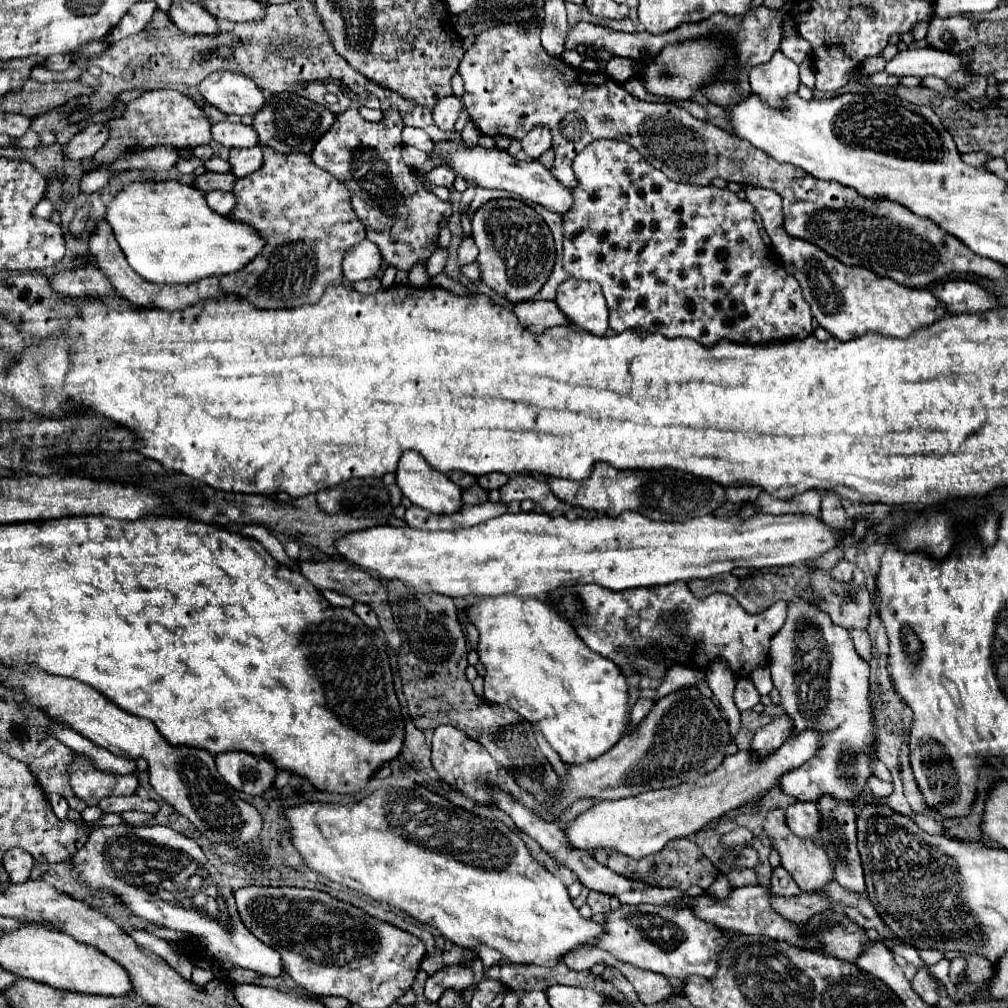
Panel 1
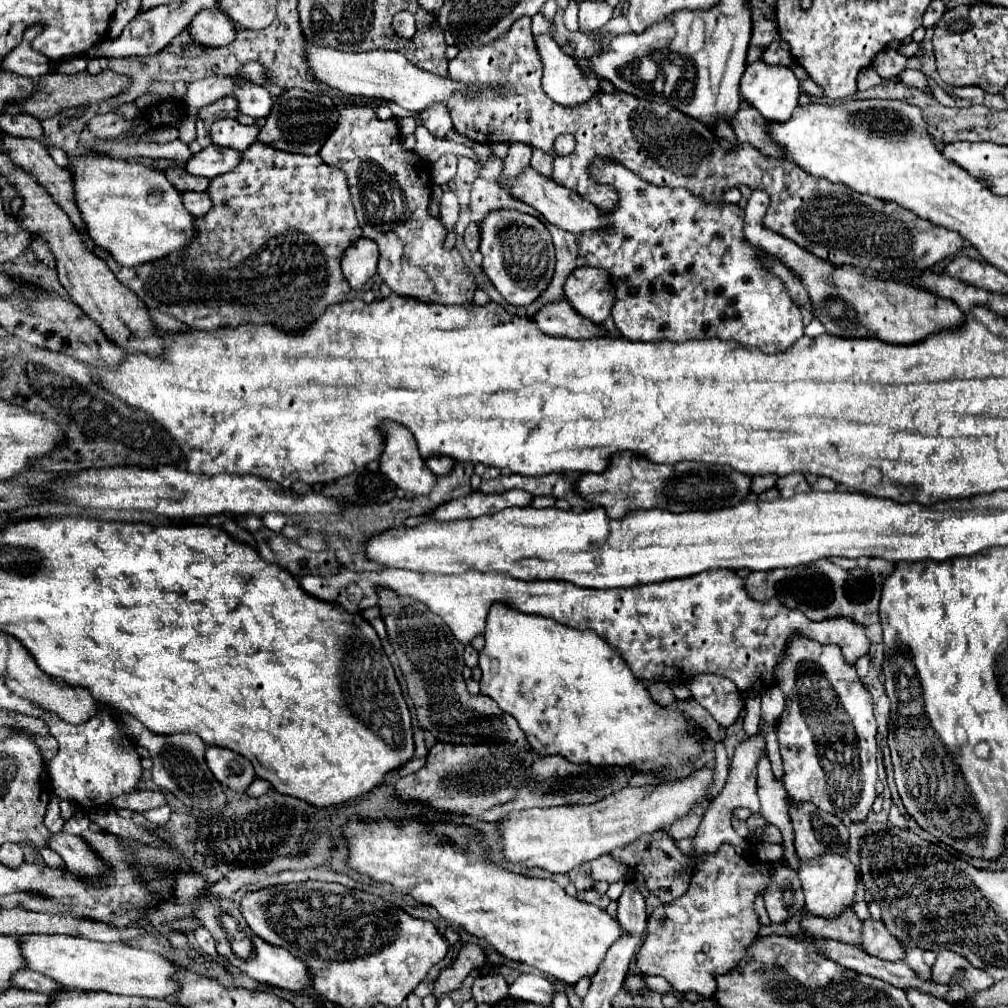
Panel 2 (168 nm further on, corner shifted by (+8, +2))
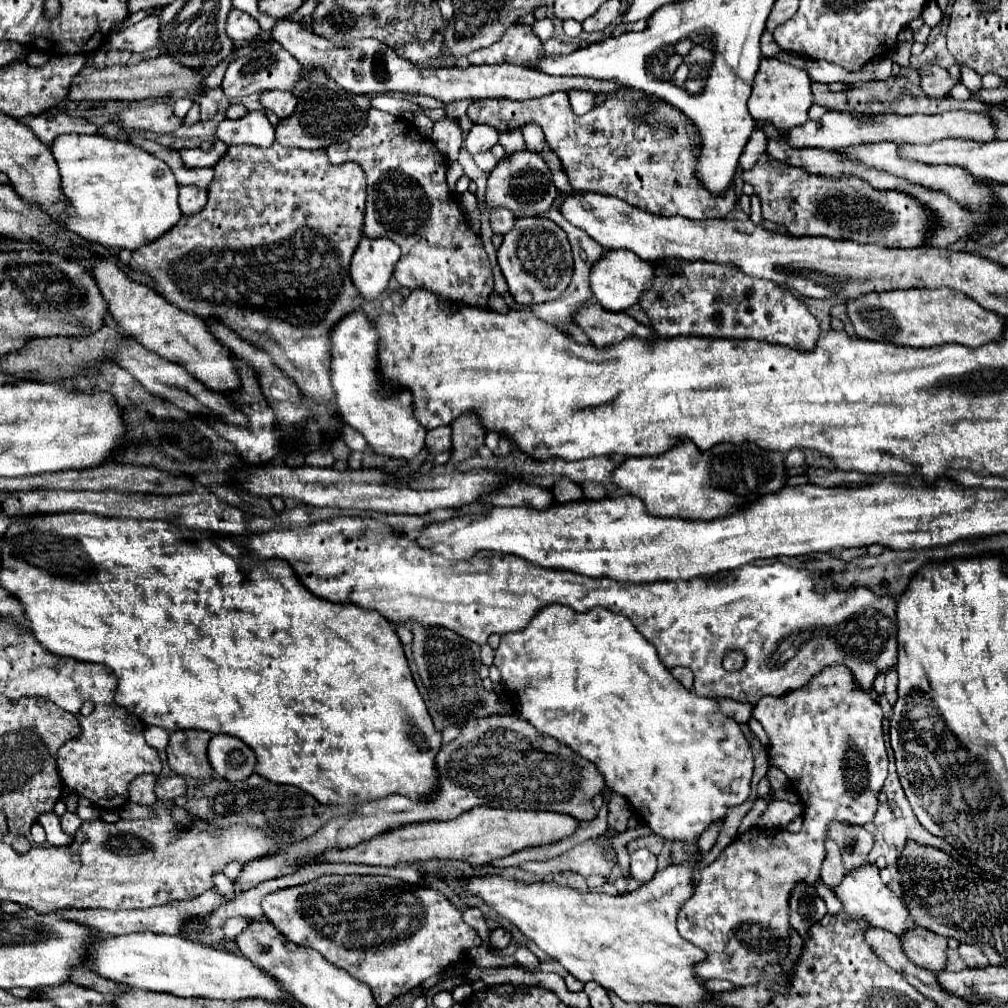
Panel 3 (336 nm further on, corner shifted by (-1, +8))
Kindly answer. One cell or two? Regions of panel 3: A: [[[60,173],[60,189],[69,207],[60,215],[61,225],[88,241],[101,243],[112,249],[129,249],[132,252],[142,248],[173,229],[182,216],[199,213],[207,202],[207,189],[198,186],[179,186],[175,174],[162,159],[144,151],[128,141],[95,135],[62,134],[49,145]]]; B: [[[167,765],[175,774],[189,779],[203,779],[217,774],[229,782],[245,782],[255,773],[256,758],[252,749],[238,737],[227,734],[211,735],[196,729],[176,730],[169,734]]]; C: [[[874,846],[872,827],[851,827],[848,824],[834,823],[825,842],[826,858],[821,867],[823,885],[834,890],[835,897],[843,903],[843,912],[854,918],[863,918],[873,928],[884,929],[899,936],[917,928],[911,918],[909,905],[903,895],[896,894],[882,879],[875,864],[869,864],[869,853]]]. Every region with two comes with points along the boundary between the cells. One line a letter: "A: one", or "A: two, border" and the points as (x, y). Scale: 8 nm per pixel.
A: two, border (179, 186), (177, 205), (183, 215)
B: two, border (212, 735), (207, 742), (206, 755), (214, 772)
C: two, border (867, 863), (850, 871), (833, 889)

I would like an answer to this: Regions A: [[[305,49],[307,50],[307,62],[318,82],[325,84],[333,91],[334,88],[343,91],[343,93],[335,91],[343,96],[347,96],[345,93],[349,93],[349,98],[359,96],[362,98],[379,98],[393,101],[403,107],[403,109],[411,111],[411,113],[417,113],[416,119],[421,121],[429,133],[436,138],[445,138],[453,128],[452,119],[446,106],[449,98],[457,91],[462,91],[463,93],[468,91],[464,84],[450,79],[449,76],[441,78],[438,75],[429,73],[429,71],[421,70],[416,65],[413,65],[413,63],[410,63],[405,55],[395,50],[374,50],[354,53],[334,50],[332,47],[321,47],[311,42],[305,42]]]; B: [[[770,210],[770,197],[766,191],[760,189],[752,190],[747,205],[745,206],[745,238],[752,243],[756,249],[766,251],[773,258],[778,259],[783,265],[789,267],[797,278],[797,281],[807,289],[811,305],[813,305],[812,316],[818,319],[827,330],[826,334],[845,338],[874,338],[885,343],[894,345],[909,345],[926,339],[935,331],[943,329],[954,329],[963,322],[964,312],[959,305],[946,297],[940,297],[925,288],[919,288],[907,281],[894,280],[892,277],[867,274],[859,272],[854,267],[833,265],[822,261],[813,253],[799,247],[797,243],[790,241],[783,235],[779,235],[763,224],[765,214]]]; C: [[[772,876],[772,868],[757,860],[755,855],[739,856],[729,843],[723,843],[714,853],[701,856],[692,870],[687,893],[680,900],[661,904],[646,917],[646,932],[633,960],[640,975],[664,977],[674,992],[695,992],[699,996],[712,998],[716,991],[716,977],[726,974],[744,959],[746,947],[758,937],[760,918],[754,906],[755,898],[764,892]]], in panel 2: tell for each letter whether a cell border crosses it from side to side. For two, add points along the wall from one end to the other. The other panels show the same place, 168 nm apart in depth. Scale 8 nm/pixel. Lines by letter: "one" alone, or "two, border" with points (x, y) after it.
A: two, border (445, 104), (435, 102), (417, 113)
B: one
C: one

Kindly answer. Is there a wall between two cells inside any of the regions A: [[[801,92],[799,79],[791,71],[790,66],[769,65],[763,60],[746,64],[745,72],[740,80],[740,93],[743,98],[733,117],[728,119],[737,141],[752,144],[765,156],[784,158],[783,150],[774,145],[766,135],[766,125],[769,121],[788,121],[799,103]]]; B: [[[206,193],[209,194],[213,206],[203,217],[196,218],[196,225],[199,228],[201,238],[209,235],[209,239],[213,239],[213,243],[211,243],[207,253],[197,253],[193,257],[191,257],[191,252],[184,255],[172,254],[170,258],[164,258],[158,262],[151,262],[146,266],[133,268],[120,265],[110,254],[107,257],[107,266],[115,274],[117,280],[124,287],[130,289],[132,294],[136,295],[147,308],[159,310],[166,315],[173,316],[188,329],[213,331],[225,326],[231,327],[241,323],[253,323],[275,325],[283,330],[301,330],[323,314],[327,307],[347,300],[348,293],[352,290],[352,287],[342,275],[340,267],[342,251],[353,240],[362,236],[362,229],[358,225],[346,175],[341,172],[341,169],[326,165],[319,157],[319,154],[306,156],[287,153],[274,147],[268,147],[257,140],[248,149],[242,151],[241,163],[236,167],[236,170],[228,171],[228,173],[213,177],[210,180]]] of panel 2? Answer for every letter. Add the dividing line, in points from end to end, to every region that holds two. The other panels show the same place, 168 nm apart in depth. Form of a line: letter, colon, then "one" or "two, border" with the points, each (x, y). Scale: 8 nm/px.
A: two, border (743, 98), (760, 113), (766, 122)
B: one

